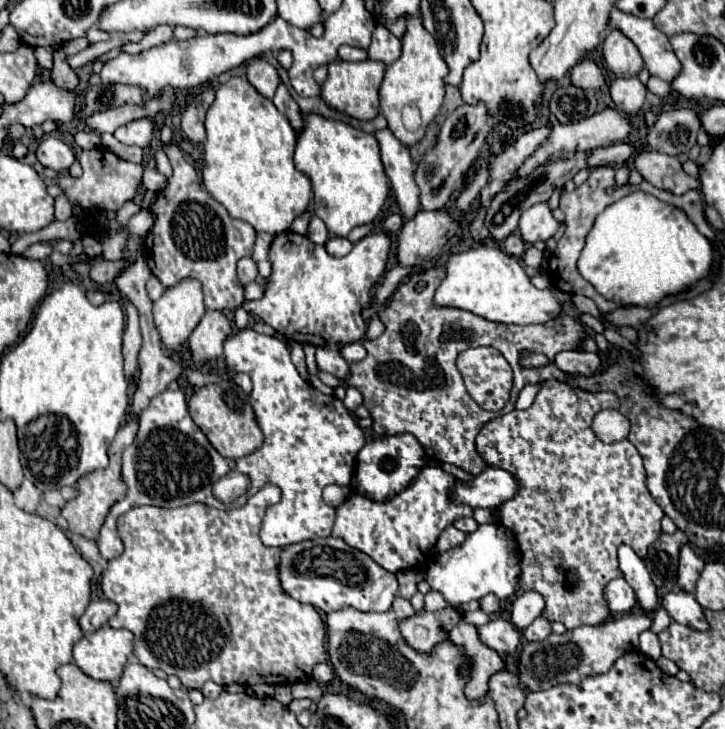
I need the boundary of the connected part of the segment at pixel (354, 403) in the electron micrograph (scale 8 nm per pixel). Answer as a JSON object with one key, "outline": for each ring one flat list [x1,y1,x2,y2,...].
{"outline":[[347,388,345,392,345,400,343,400,343,406,349,410,349,412,355,412,357,406,363,402,363,394,357,390,357,388]]}

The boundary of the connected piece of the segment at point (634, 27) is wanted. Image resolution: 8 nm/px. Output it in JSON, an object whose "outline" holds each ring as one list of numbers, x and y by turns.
{"outline":[[613,8,609,12,609,28,621,30,637,46,651,76,671,82,681,72,681,62,673,54,669,38,657,30,651,20,637,18]]}

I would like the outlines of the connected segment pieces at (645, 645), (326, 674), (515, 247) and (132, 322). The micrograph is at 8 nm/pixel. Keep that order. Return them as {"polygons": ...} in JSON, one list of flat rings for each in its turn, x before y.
{"polygons":[[[647,630,647,632,643,632,643,634,639,636,639,640,641,640,641,652,643,652,647,658,657,660,657,658,661,656,661,646,659,646,657,634,653,634,651,630]],[[327,662,317,664,315,670,313,670,313,680,319,682,319,684,327,684,327,682,331,682,333,676,335,676,335,674,333,674,333,668,331,668]],[[511,234,511,236,505,240,505,252,507,252,507,254,513,254,515,258,521,258,523,252,525,252,525,242,523,242,519,236]],[[123,302,127,328,123,336,123,358,125,358,125,376,131,378,137,372,137,354,141,350,141,330,139,330,139,314,131,302]]]}

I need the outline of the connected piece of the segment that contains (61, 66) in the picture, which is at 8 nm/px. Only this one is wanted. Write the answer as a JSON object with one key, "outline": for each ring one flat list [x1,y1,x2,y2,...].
{"outline":[[59,48,59,52,55,52,55,66,51,70,51,80,59,88,67,88,67,90,73,90,79,86,79,76,65,62,65,54,61,54,61,48]]}

